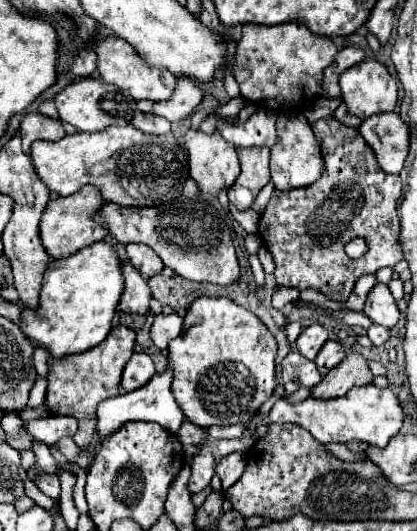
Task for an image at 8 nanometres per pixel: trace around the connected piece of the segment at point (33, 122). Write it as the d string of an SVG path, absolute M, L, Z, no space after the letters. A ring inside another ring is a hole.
M26 114L20 122L20 138L22 138L22 150L30 156L30 144L36 140L60 140L64 136L62 122L52 120L48 116L38 114Z

